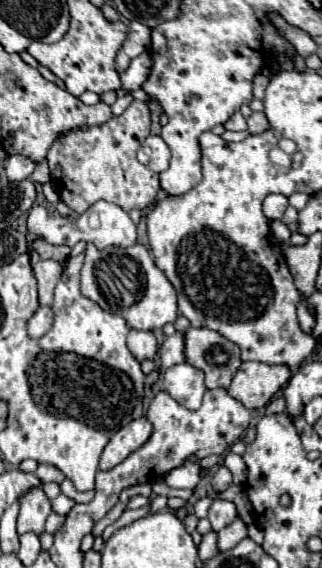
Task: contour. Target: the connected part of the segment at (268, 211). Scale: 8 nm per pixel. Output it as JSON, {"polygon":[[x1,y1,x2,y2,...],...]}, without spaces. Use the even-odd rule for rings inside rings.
{"polygon":[[268,195,264,199,264,215,268,219,282,219,286,207,288,207,288,199,284,195]]}

